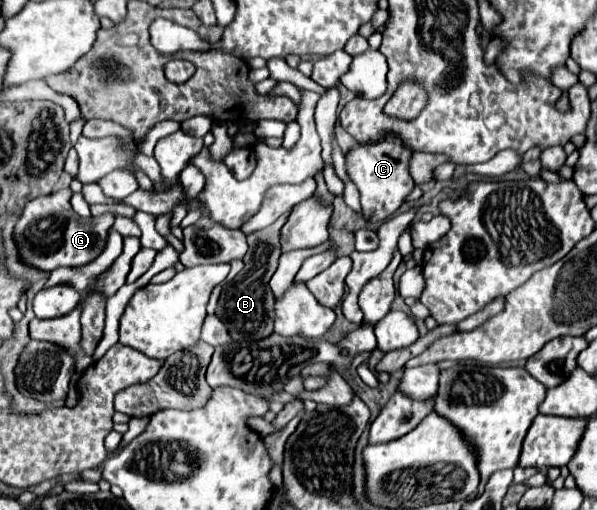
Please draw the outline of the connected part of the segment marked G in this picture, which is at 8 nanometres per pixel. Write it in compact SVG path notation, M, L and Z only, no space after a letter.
M60 189L50 195L36 197L26 205L20 221L16 223L16 241L22 251L22 257L26 263L40 267L44 271L52 271L56 267L78 267L86 265L98 253L102 253L106 245L106 235L108 229L114 223L114 215L104 213L100 217L80 217L70 205L72 191L70 189Z

